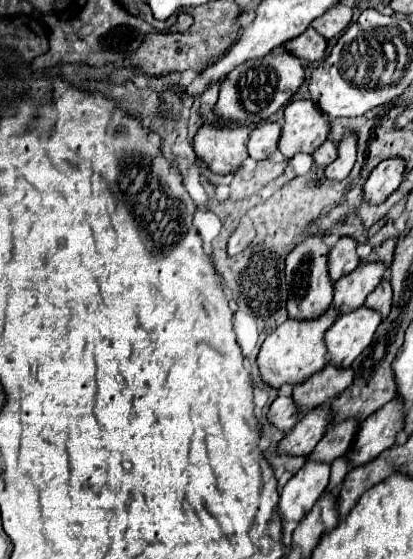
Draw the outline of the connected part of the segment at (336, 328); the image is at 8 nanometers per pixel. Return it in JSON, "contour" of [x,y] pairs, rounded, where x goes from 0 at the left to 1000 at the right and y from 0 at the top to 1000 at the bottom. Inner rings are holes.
{"contour":[[[869,549],[864,556],[845,556],[845,564],[826,564],[787,596],[797,649],[835,660],[850,657],[874,628],[898,614],[918,578],[918,556],[893,549]]]}

